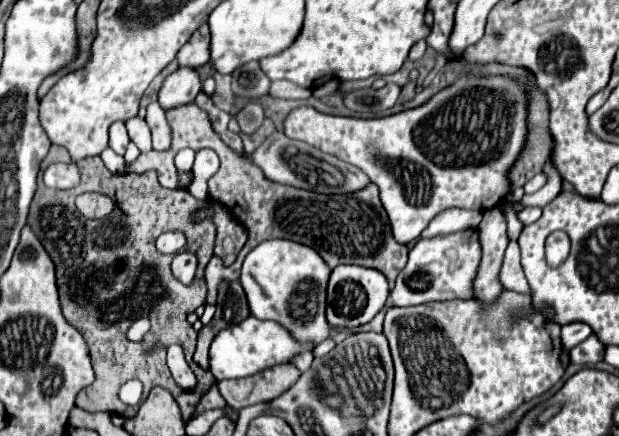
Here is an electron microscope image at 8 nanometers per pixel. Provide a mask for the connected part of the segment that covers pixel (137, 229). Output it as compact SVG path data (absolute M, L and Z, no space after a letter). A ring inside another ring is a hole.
M52 146L48 156L40 164L40 182L30 204L28 226L38 236L56 266L56 284L62 314L68 324L82 332L96 372L96 380L78 392L76 406L88 412L110 412L132 418L136 406L122 404L118 398L118 390L124 382L136 378L144 384L142 400L154 386L166 388L178 402L182 416L190 418L200 398L216 384L216 378L192 360L192 354L196 350L196 330L186 320L188 312L194 312L206 302L204 266L212 258L216 226L212 218L194 222L192 214L196 210L208 208L210 204L206 200L196 200L188 190L170 190L160 186L158 174L154 170L146 174L112 174L108 172L100 156L82 158L76 162L80 172L80 184L76 188L50 190L42 182L42 172L56 162L72 162L66 148ZM84 192L100 192L110 196L116 202L114 212L102 220L84 218L74 206L76 196ZM166 230L184 232L187 242L184 249L198 256L198 270L190 286L182 284L170 274L168 264L172 256L160 254L154 246L156 238ZM120 258L126 260L126 268L122 270L118 268ZM138 316L148 316L152 322L152 328L148 330L148 342L180 344L184 348L186 362L198 378L198 386L192 392L184 392L176 382L172 382L172 374L166 366L166 354L146 356L142 352L142 344L130 342L126 338L128 326Z

